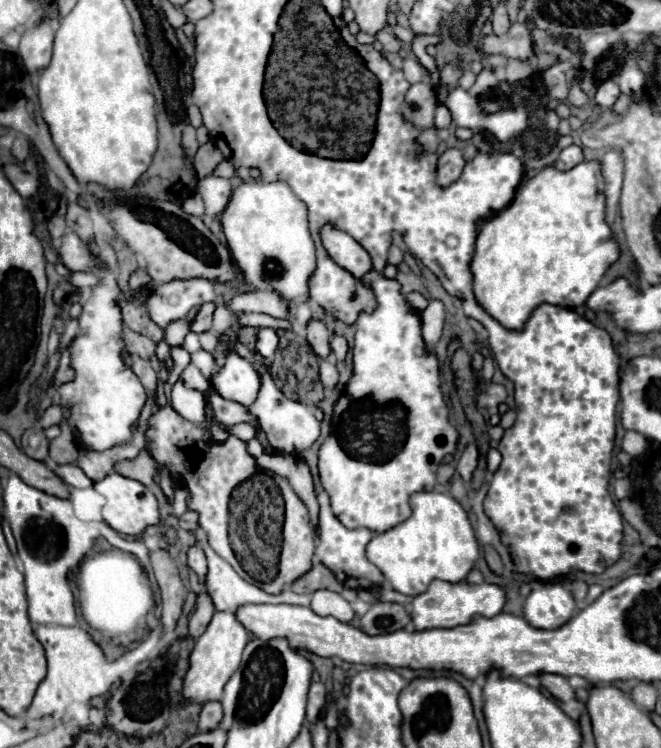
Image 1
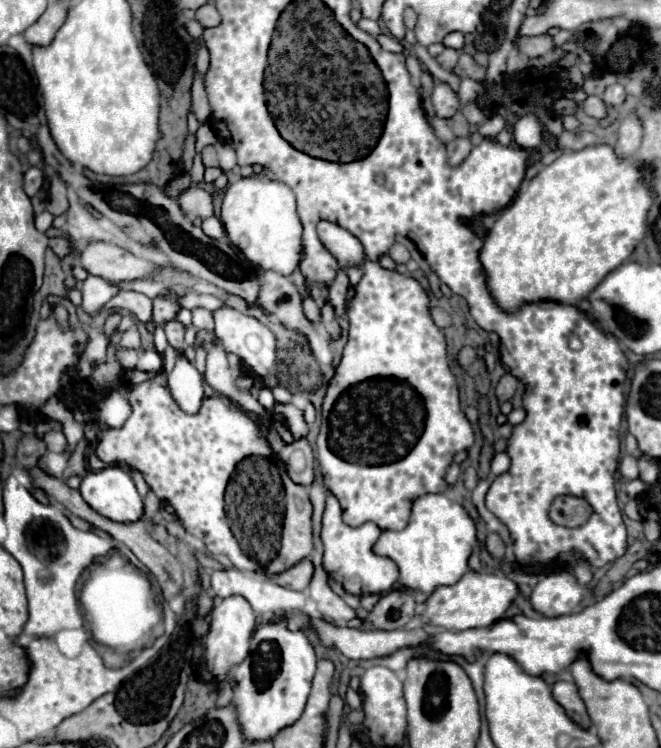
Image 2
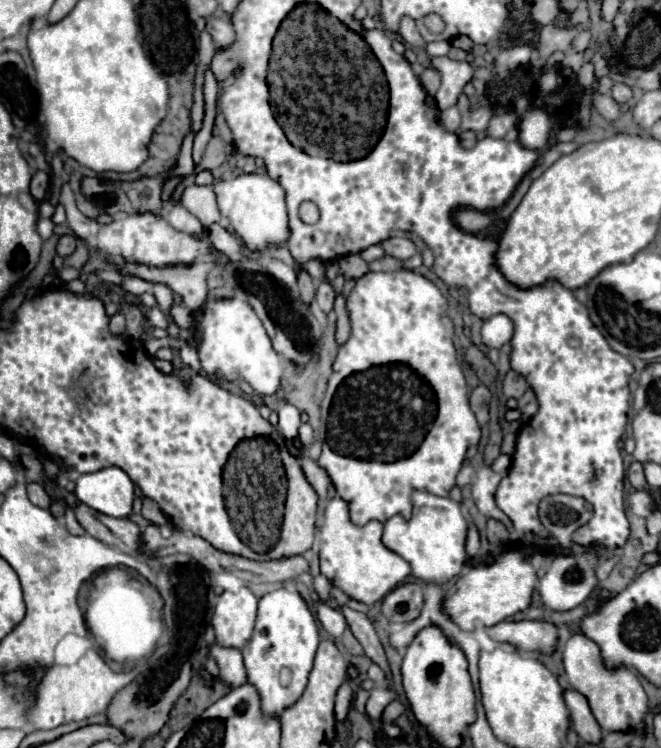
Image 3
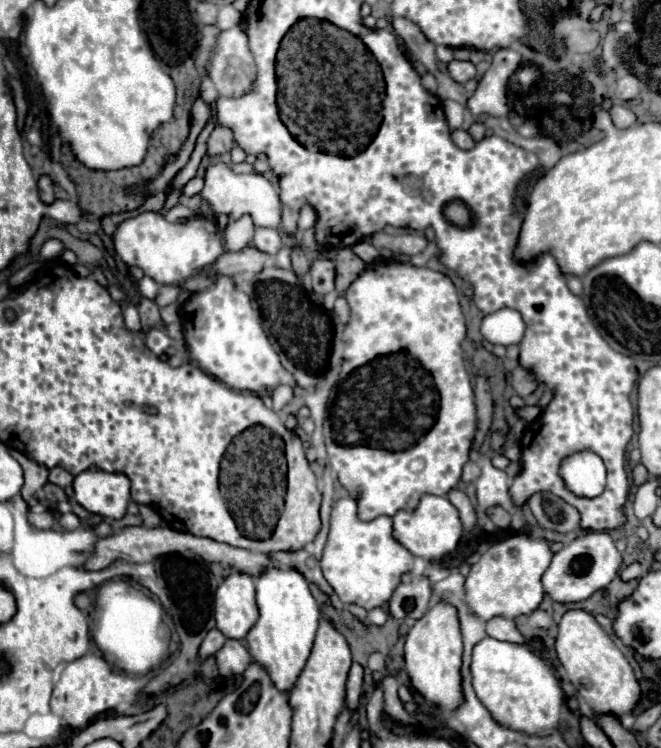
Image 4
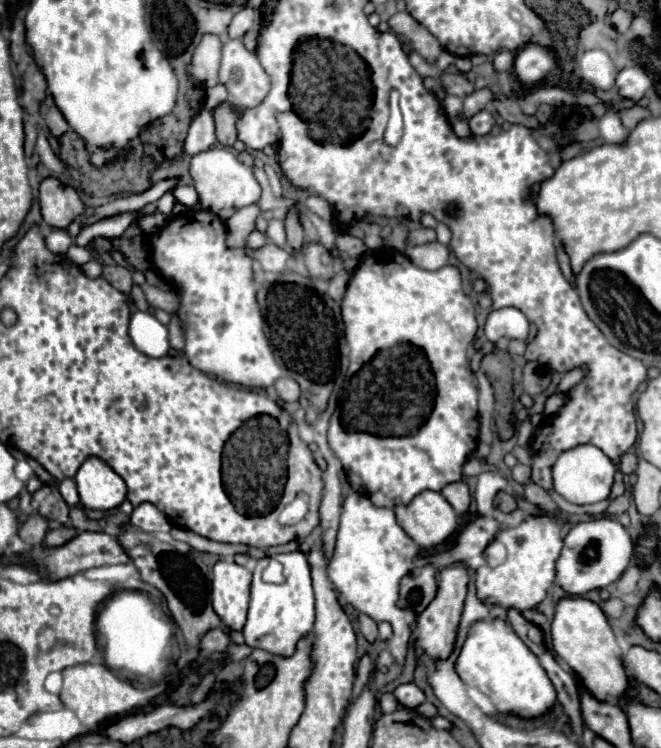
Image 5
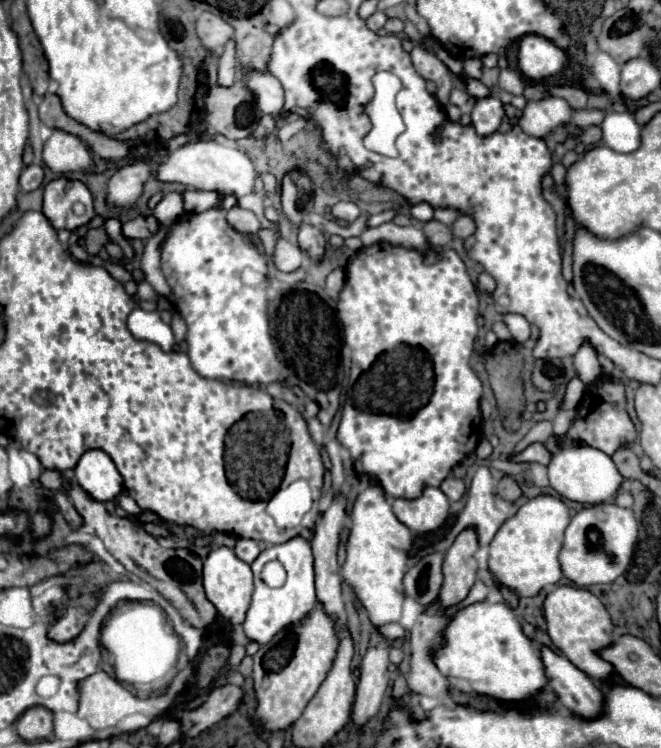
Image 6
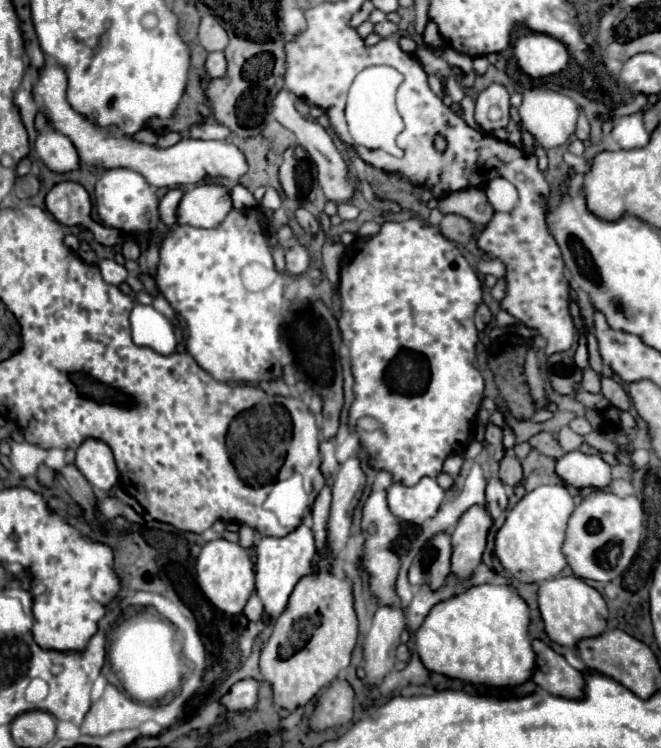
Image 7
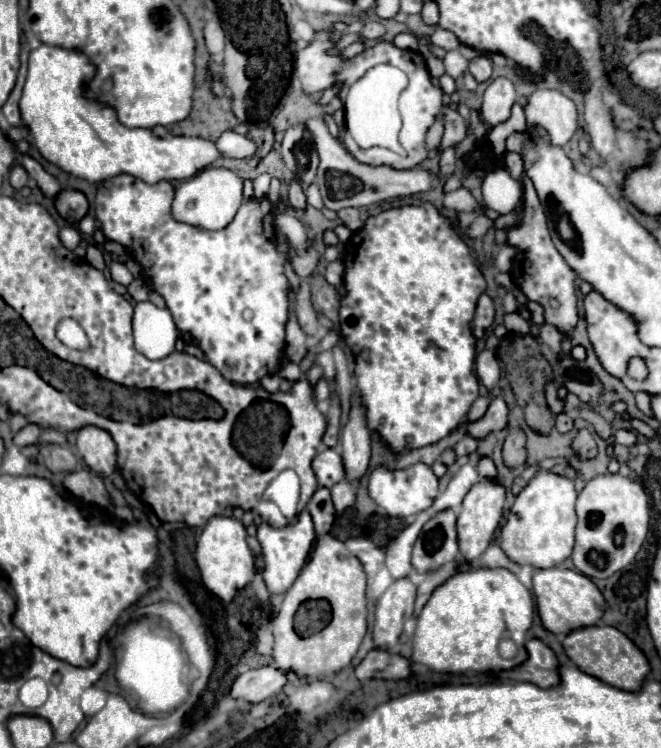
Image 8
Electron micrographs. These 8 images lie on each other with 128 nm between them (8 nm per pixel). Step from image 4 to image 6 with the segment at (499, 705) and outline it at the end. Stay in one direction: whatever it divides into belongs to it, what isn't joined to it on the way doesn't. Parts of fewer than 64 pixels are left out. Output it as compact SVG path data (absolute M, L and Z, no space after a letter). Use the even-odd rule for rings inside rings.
M482 600L458 610L446 626L440 646L434 648L432 662L444 676L468 680L478 694L508 702L534 696L548 682L540 650L524 634L514 610L504 600Z

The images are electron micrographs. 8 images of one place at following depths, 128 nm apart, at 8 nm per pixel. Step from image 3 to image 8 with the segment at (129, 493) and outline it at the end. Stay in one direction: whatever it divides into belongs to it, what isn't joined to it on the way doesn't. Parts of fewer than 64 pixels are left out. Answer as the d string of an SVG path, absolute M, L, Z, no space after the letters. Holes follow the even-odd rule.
M98 426L80 428L76 446L82 460L100 476L108 476L116 470L116 444L106 430Z

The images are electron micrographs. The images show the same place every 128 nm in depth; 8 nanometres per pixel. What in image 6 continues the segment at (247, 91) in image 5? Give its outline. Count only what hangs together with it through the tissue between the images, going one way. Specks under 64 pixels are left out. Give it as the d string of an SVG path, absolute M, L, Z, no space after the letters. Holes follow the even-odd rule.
M246 70L242 76L246 86L258 98L258 108L264 114L280 114L284 106L284 92L282 84L272 74L262 74L258 70Z

